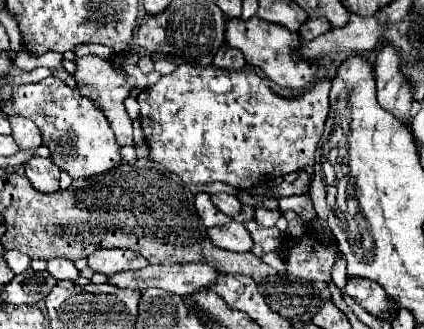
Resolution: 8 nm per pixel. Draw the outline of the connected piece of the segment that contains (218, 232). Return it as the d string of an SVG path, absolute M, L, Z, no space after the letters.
M231 221L229 225L207 229L207 233L211 243L219 249L227 249L235 253L247 253L253 249L253 239L239 221Z

